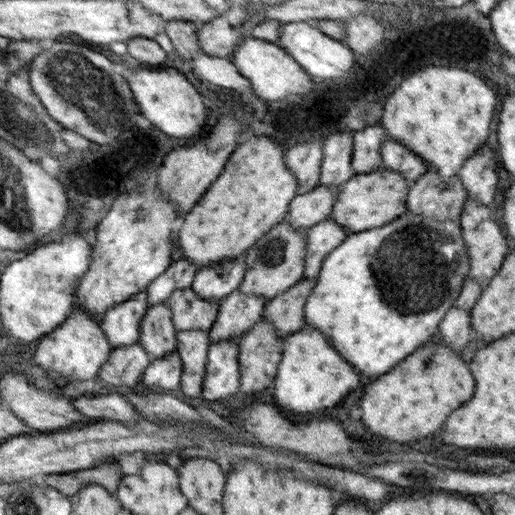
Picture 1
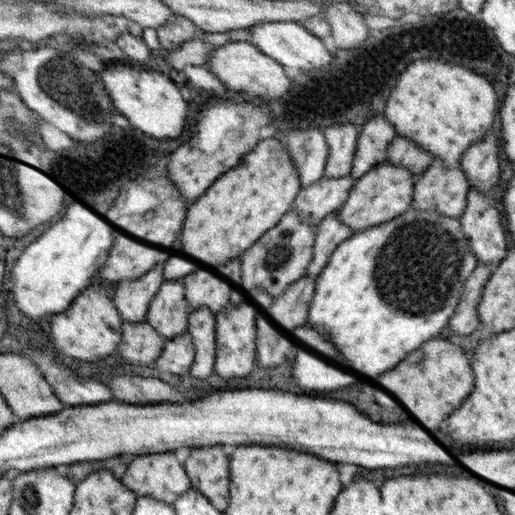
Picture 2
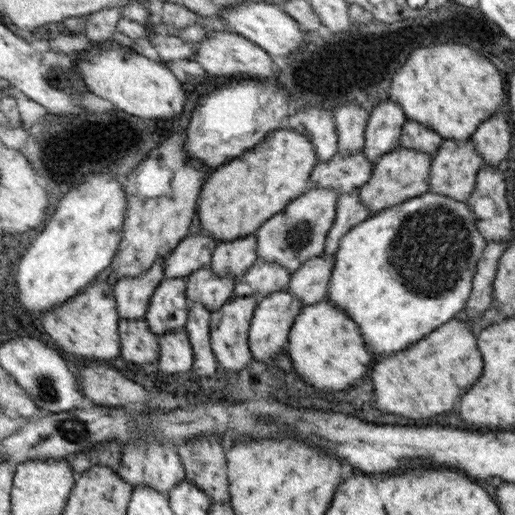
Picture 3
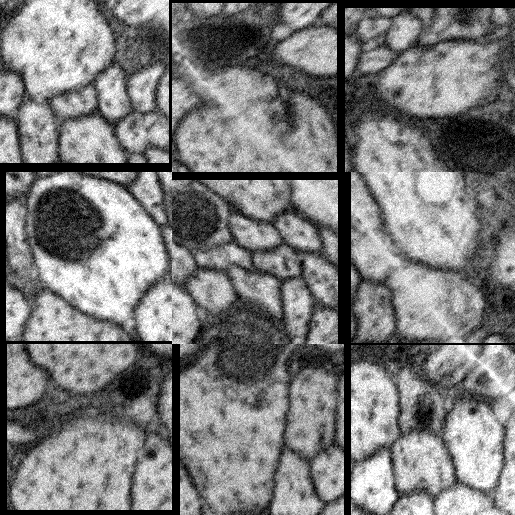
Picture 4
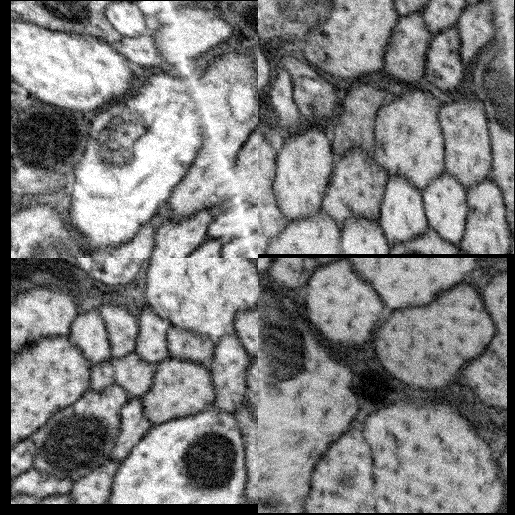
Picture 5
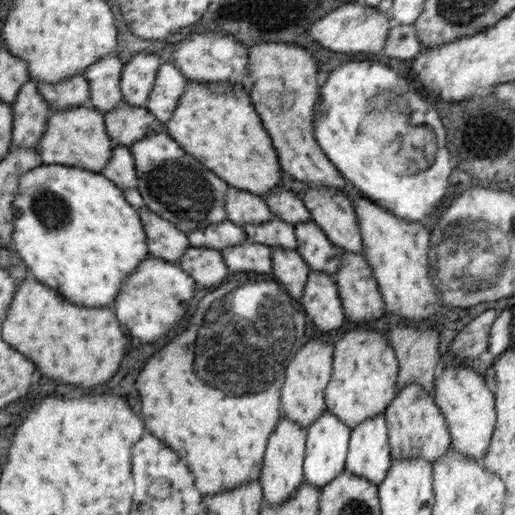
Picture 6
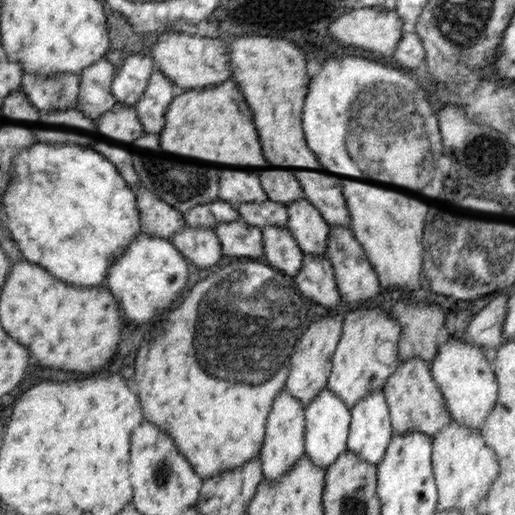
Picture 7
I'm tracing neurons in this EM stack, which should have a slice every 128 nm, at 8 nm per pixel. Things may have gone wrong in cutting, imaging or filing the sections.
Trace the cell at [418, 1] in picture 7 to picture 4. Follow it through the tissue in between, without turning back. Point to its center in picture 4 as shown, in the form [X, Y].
[401, 30]

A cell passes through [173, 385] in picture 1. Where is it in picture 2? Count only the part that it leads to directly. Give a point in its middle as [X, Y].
[180, 355]

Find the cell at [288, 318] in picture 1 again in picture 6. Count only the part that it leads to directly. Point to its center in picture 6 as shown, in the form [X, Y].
[163, 241]

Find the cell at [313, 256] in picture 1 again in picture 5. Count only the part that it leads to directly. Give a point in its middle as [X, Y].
[136, 426]

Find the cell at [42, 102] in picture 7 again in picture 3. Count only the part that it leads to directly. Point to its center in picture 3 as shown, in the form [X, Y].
[415, 136]

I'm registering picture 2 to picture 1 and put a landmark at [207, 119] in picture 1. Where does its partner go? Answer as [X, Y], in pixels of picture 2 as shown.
[201, 129]

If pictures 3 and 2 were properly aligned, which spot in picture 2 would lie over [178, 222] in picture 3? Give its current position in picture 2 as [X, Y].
[170, 234]

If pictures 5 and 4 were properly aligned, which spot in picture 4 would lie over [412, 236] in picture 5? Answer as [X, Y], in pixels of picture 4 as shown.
[363, 490]

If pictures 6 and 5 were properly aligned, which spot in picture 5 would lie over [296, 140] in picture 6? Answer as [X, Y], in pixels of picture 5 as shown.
[226, 136]

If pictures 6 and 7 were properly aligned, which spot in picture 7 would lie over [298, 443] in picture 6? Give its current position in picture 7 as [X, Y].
[299, 439]

